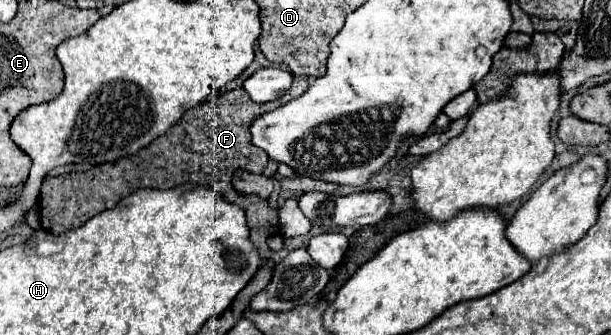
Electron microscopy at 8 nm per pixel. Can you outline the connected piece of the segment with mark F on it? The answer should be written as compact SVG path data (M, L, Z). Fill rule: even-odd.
M235 88L203 106L195 106L189 112L185 112L183 118L161 136L161 152L159 152L159 140L155 140L133 156L125 156L115 162L93 166L89 172L71 172L71 174L45 178L41 186L41 196L39 196L39 214L41 214L43 230L51 234L63 234L71 228L77 228L85 220L93 218L95 214L113 208L119 200L137 192L139 188L165 190L179 184L197 184L197 186L213 188L227 202L233 202L239 208L243 208L249 228L279 230L279 232L269 232L269 236L281 234L279 212L271 210L267 200L259 196L241 194L231 186L231 176L237 168L247 172L265 170L265 160L269 158L265 150L251 144L249 126L253 124L255 118L259 118L261 114L277 106L279 106L279 100L257 104L249 98L249 94L245 94L243 88Z

